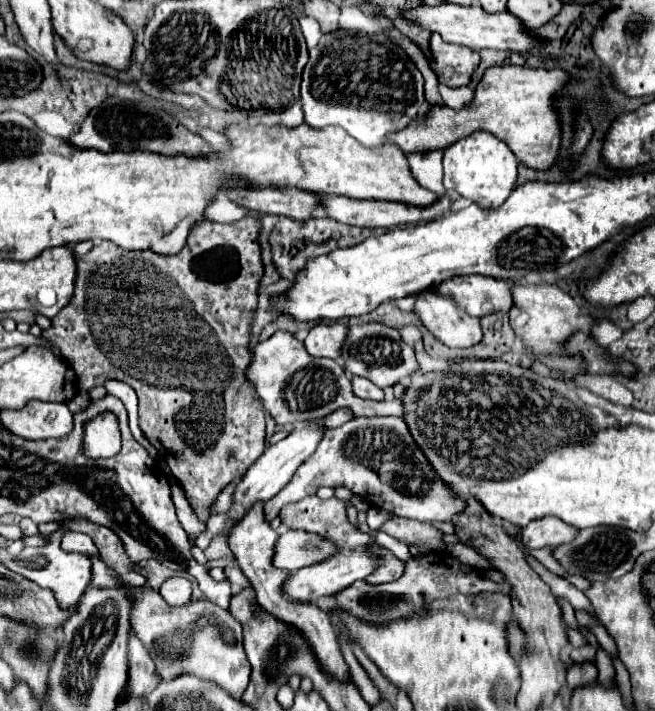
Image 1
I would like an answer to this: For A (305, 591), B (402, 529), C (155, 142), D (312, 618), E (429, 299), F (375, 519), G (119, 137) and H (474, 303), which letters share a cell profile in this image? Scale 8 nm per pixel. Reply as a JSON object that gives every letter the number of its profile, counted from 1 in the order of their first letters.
{"A":1,"B":2,"C":3,"D":4,"E":5,"F":6,"G":3,"H":7}

